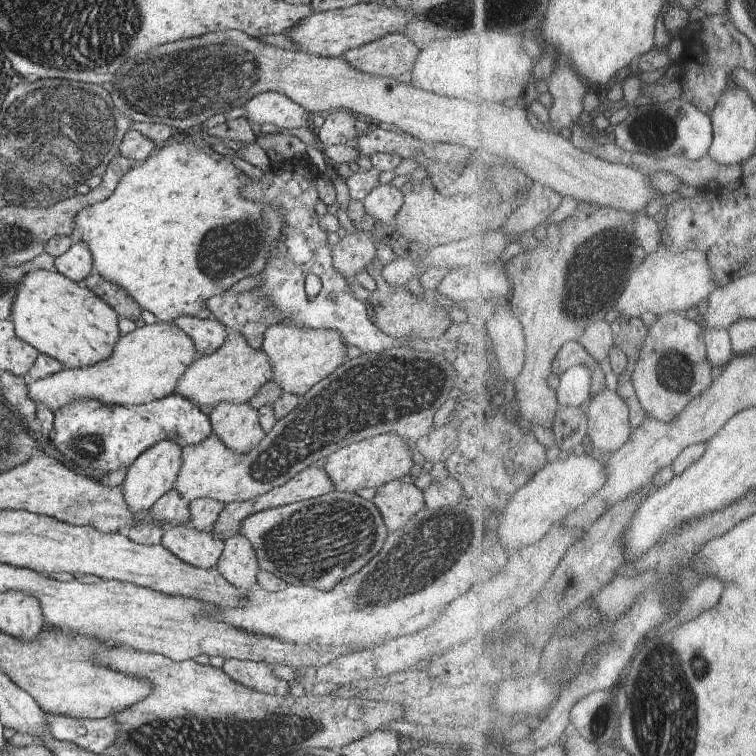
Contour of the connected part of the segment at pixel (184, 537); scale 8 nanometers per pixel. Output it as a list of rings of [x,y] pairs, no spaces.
[[[191,524],[165,528],[161,545],[186,562],[198,568],[217,568],[223,551],[223,539],[207,531],[200,531]]]

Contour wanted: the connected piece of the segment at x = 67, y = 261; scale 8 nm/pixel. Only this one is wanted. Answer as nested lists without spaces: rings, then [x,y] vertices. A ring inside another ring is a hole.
[[[75,239],[73,245],[62,256],[56,257],[55,270],[74,282],[80,282],[94,272],[92,252],[90,248]]]

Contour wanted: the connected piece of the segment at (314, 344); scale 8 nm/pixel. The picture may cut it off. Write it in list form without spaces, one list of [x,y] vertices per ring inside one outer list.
[[[278,322],[264,331],[261,349],[272,362],[272,379],[284,393],[301,397],[347,360],[342,334],[326,328],[300,328]]]

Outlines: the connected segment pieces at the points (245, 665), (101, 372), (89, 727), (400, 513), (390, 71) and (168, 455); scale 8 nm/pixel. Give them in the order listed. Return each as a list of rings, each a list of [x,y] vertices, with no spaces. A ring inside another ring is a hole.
[[[225,659],[222,670],[234,682],[252,690],[268,694],[286,695],[291,692],[292,684],[281,679],[276,666],[264,660],[260,662],[242,659]]]
[[[173,322],[153,323],[136,327],[121,335],[110,358],[88,368],[63,368],[58,374],[28,383],[28,398],[44,404],[52,411],[64,408],[68,402],[100,400],[104,404],[141,405],[166,398],[176,390],[180,375],[198,359],[192,338]]]
[[[47,714],[48,726],[54,738],[76,744],[102,755],[104,750],[114,745],[116,736],[116,720],[110,715],[101,719],[78,719],[60,714]]]
[[[400,480],[378,487],[371,501],[379,508],[389,532],[406,526],[410,518],[426,507],[423,491],[414,483]]]
[[[406,33],[387,34],[376,42],[348,50],[343,57],[360,72],[396,78],[412,70],[420,51]]]
[[[162,440],[145,450],[129,466],[121,484],[129,510],[133,514],[149,511],[160,496],[175,486],[180,468],[182,468],[182,446],[180,444],[172,440]]]

